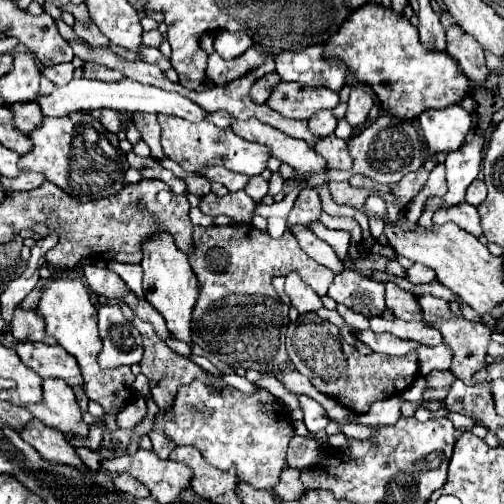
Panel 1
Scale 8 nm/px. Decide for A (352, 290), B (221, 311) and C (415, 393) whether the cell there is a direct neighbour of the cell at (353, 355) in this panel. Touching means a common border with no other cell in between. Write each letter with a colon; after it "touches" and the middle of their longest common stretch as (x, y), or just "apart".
A: apart
B: touches (285, 345)
C: touches (410, 386)

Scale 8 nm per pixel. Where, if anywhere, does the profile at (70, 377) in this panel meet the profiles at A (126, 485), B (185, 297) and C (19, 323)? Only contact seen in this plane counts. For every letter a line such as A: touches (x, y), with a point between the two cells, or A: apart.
A: apart
B: apart
C: touches (34, 341)

